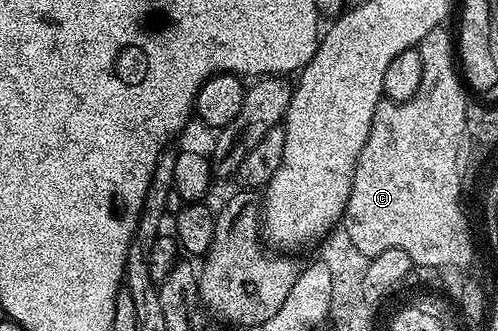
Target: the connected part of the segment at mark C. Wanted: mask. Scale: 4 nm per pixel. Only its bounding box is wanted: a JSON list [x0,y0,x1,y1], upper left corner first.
[343,27,471,258]

